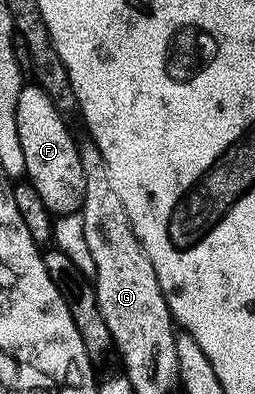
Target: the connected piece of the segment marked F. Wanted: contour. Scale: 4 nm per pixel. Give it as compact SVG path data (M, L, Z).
M28 82L21 87L18 94L18 142L22 142L22 154L26 158L26 176L38 190L42 202L46 202L48 211L53 214L75 213L84 200L84 175L77 137L72 137L65 117L54 106L50 94L42 90L34 82Z

